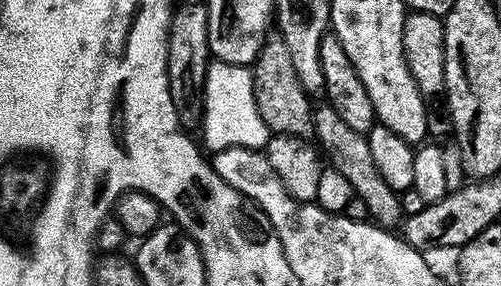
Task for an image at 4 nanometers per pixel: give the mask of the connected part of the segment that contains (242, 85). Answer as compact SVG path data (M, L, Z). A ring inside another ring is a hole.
M213 60L204 82L203 99L204 141L211 152L215 153L232 146L263 150L271 142L272 132L258 111L253 72L247 66Z

